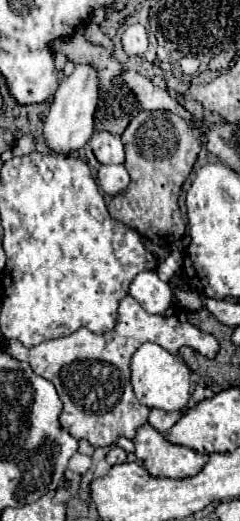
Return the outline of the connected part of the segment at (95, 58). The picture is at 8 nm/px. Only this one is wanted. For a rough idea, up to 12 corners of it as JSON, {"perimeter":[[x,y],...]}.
{"perimeter":[[81,33],[51,41],[75,65],[95,67],[111,85],[123,65],[109,49],[89,43]]}

